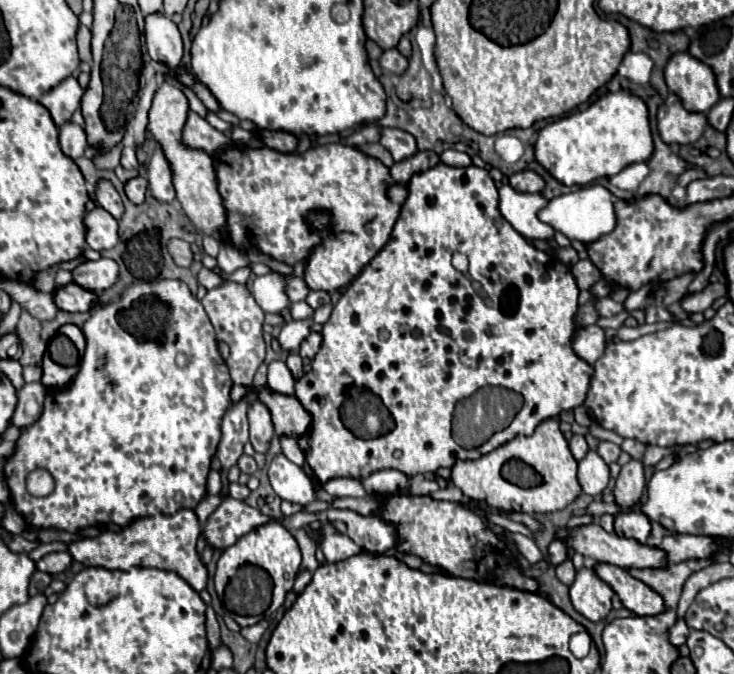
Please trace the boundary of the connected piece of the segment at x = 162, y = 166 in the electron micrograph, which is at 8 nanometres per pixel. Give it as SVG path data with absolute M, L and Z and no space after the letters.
M156 144L156 150L150 158L148 188L154 194L154 198L158 198L160 202L172 202L176 198L174 184L172 184L172 168L168 166L168 160L166 160L160 144Z

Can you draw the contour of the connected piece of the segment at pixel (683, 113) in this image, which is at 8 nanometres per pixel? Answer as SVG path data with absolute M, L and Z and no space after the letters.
M680 100L658 108L658 130L666 144L692 144L702 136L706 124L704 114L686 110Z

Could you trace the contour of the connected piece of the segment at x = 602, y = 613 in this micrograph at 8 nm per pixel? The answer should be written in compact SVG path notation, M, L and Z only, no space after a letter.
M582 568L576 572L576 580L570 586L570 598L576 612L592 622L604 620L610 612L610 600L614 590L596 574L594 568Z

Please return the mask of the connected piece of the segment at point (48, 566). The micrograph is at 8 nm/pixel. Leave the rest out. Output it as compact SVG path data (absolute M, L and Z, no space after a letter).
M52 552L52 554L46 554L44 558L40 558L36 562L36 568L40 572L46 572L46 574L60 574L64 572L72 562L72 556L68 552Z

